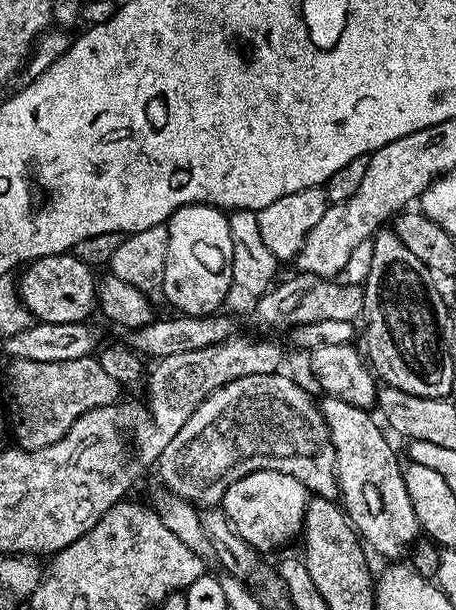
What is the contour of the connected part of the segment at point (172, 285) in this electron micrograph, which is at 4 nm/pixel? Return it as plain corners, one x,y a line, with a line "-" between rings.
188,204
183,206
174,216
169,217
167,221
169,227
169,241
167,242
167,254
166,254
166,270
163,273
163,282
159,289
160,295
165,295
165,300
171,307
177,308
178,313
187,316
212,316
218,311
217,308
225,299
228,298
229,292
233,288
233,275
231,274
231,230
229,229
229,217
220,208
213,207
212,204

